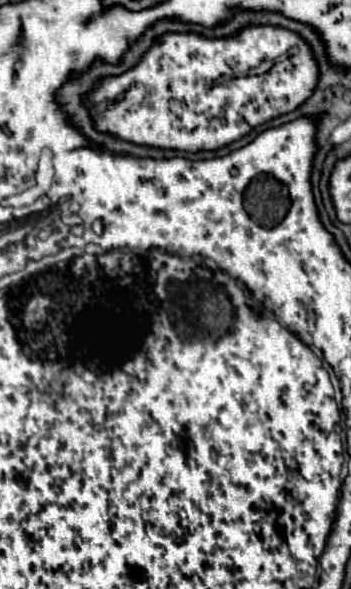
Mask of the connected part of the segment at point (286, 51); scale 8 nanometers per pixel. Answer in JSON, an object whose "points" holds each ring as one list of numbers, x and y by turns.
{"points":[[251,26,251,28,241,30,237,36,223,38,223,40,205,38,205,36,199,36,199,34,175,34,175,32,171,32,171,34,165,34,161,38,161,44,155,44,133,70,129,70,129,72,125,72,121,76,103,78,97,84,97,90,87,96,87,100,93,104,93,110,97,110,97,130,101,130,101,132,109,132,109,134,113,134,113,136,117,136,121,140,129,140,129,142,135,142,135,144,197,152,197,150,221,148,221,146,225,146,229,142,235,142,235,140,243,138,255,126,259,126,259,124,263,124,263,122,267,122,271,118,277,118,277,116,281,116,285,112,295,110,297,106,301,106,311,96,313,88,317,86,317,78,319,78,317,64,315,64,315,58,311,54,309,46,295,32,289,32,285,28,273,28,273,26,257,28,257,26]]}

